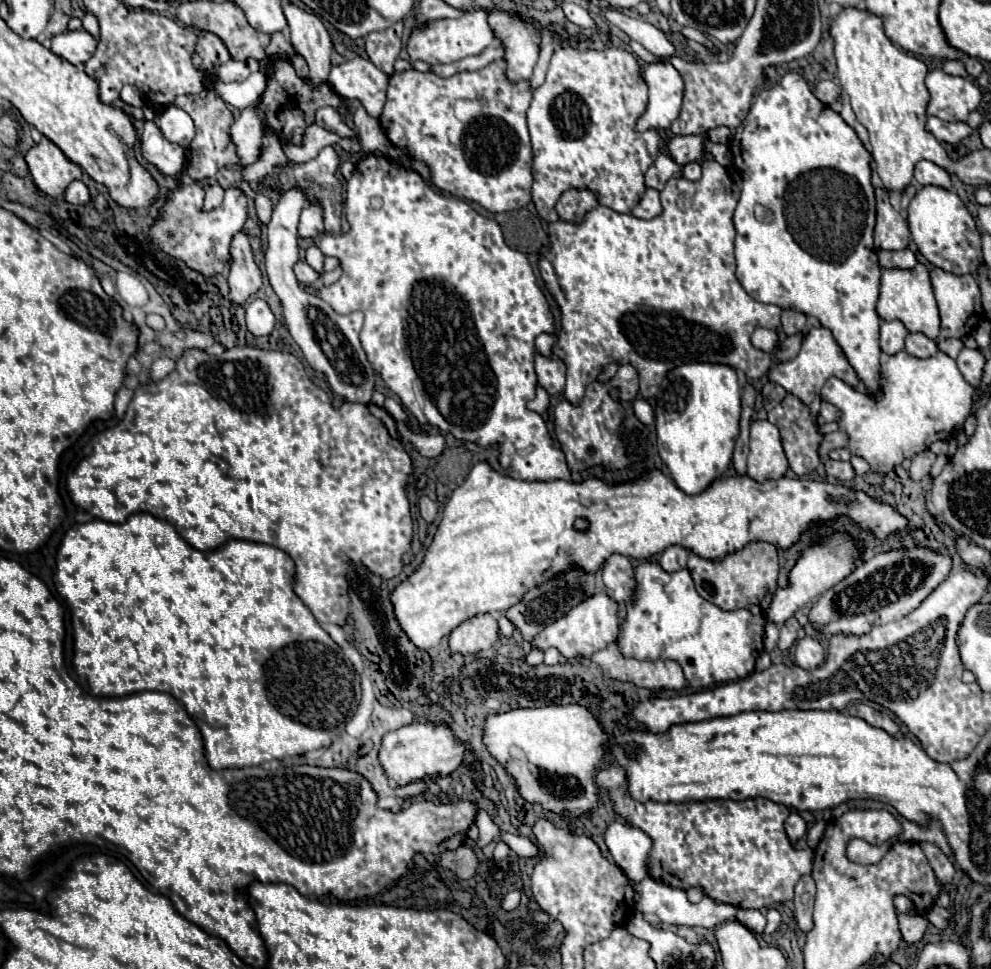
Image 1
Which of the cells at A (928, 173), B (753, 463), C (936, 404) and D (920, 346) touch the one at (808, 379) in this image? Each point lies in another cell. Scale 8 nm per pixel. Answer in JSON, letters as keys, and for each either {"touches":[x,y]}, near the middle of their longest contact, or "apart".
{"A":"apart","B":"apart","C":{"touches":[840,379]},"D":"apart"}

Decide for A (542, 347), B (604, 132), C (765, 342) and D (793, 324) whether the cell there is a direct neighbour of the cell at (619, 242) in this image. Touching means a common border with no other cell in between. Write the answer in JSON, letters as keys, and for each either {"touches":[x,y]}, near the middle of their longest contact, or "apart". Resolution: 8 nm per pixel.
{"A":{"touches":[552,347]},"B":{"touches":[614,209]},"C":{"touches":[756,346]},"D":{"touches":[780,317]}}

